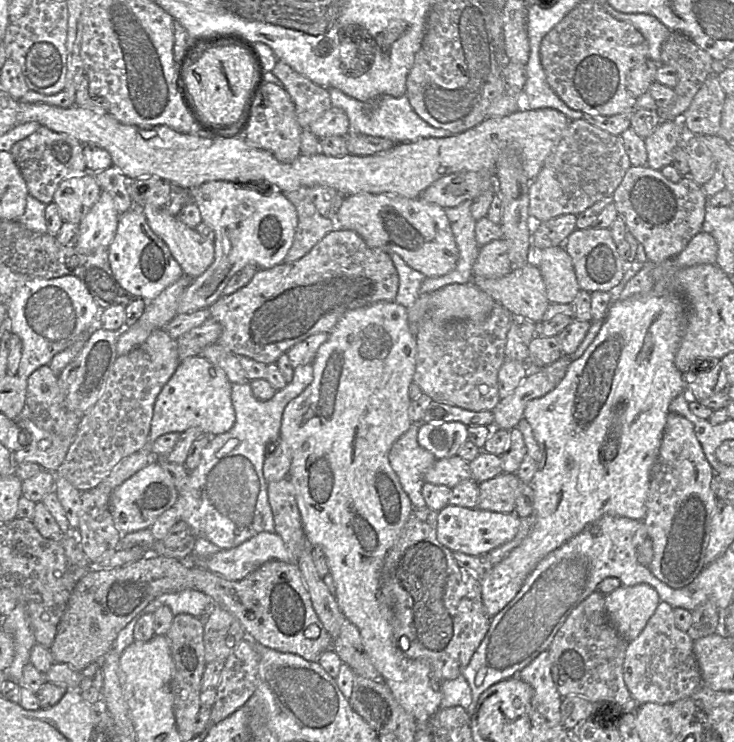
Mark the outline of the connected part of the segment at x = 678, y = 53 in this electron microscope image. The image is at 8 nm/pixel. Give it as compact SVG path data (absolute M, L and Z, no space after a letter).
M672 32L663 42L661 47L661 64L672 66L678 76L678 83L673 88L675 91L675 101L660 114L661 122L674 119L681 119L682 114L689 108L694 96L699 91L708 76L713 74L712 57L698 45L696 45L689 37L679 33Z

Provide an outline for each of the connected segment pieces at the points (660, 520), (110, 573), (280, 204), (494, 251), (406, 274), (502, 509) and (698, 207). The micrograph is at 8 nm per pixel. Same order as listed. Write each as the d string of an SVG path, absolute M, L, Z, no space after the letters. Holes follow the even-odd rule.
M669 412L659 454L651 470L643 520L654 550L648 569L673 589L690 584L705 567L711 522L717 508L717 497L712 489L714 476L693 424L687 418Z
M148 555L139 561L121 567L102 570L90 569L86 572L70 595L58 625L54 642L49 648L53 659L55 662L65 663L75 670L83 670L90 663L104 657L112 648L118 633L138 616L150 602L162 594L175 593L186 589L197 590L210 596L215 606L220 606L239 620L245 632L253 641L268 648L296 654L309 661L318 661L321 654L331 648L331 637L313 608L309 591L295 562L286 563L280 560L270 560L242 580L231 581L184 561L158 555ZM313 625L318 627L320 635L311 639L306 636L306 631Z
M208 181L190 190L190 199L200 211L201 222L214 232L214 260L208 269L192 279L185 289L178 302L177 315L211 306L222 296L222 291L231 277L248 264L257 265L260 269L269 269L284 262L284 258L293 244L298 224L295 207L281 191L272 186L246 187L245 184L227 181Z
M504 239L482 246L472 267L473 275L489 279L501 278L511 271L508 246Z
M393 252L387 254L398 273L399 286L395 302L405 308L411 308L420 295L419 290L426 276L410 268L397 254Z
M516 473L500 475L479 483L477 508L500 513L513 513L517 490L522 481Z
M630 166L613 196L614 204L628 231L643 245L648 261L662 263L678 255L690 240L702 232L708 197L693 179L687 176L674 183L667 179L660 170L648 166Z

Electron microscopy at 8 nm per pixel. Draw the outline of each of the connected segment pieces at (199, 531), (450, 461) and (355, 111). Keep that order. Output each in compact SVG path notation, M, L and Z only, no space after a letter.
M313 365L294 368L293 379L268 401L258 400L250 384L232 383L231 400L235 411L235 424L226 433L210 436L208 446L196 469L188 472L188 477L172 508L175 508L179 521L186 522L195 537L193 557L207 558L217 552L237 547L261 532L275 532L272 510L268 501L268 483L263 475L263 465L267 456L267 445L280 435L280 427L285 407L300 395L313 381Z
M457 455L436 459L436 462L424 474L425 483L444 485L451 489L460 482L470 479L472 479L472 473L469 463Z
M329 88L327 90L331 97L332 106L343 110L348 117L349 132L351 134L386 138L393 141L395 145L427 138L445 138L453 136L450 131L432 127L422 120L411 107L406 94L397 98L390 95L382 96L371 112L366 103L347 96L338 89Z

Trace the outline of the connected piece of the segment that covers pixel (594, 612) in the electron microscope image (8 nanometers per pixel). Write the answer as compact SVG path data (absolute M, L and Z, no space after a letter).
M599 590L590 594L568 616L549 646L551 676L562 697L580 696L590 702L610 704L614 711L634 713L639 705L631 696L623 676L623 665L628 642L612 624L605 607L605 594Z

